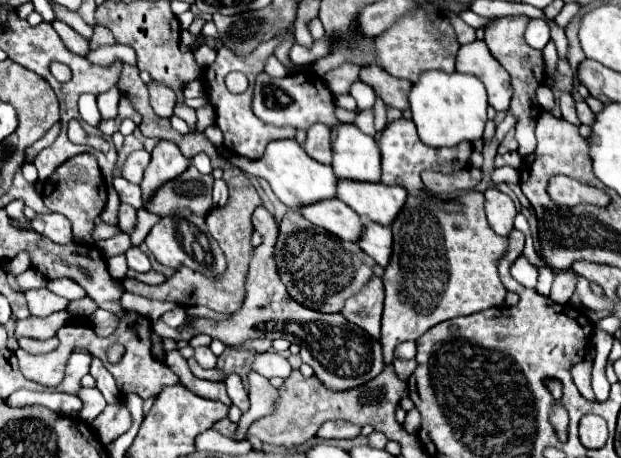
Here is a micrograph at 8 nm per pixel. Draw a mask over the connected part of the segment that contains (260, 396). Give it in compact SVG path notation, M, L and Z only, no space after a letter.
M250 372L248 374L248 394L250 394L250 408L242 414L242 418L238 422L238 430L234 434L236 442L244 440L246 430L252 422L256 422L258 418L272 412L272 404L274 404L274 398L276 398L276 388L264 376L260 376L256 372Z

